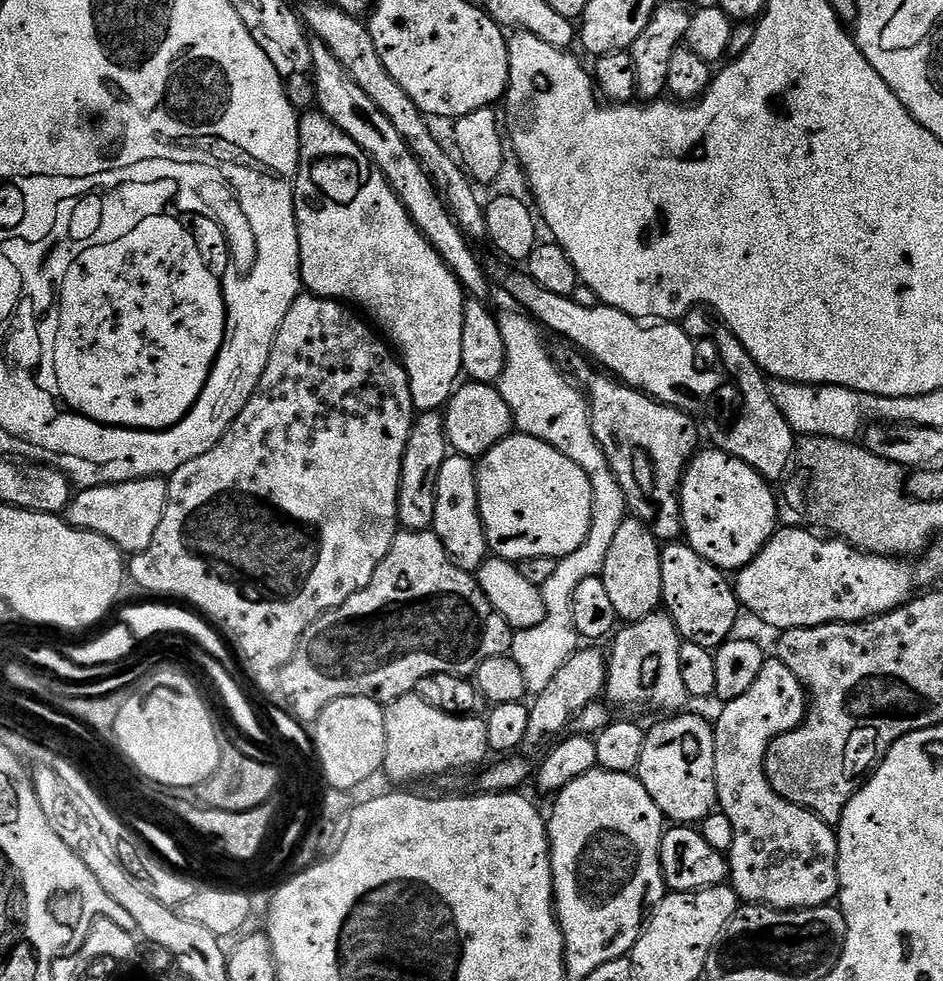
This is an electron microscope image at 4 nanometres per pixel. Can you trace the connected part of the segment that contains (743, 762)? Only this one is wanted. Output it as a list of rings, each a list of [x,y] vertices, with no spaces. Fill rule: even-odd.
[[[772,658],[764,663],[754,686],[742,694],[742,698],[734,698],[723,705],[720,717],[714,720],[716,730],[716,749],[714,750],[714,774],[716,775],[716,798],[718,801],[719,811],[730,818],[730,826],[734,826],[734,846],[727,852],[728,857],[728,875],[730,877],[730,887],[735,890],[744,904],[764,904],[767,908],[777,908],[779,912],[797,912],[800,908],[821,908],[824,904],[832,904],[840,895],[840,879],[838,878],[838,842],[836,841],[837,833],[833,825],[827,824],[822,818],[818,818],[810,810],[806,810],[797,804],[791,804],[786,798],[782,798],[770,786],[766,778],[764,763],[770,742],[774,742],[782,734],[794,730],[805,718],[808,711],[809,699],[800,685],[800,677],[795,676],[784,665],[780,659]]]

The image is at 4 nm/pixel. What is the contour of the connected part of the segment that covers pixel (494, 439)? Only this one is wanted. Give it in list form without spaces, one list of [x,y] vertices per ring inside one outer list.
[[[461,383],[448,399],[443,418],[451,451],[469,458],[485,456],[514,432],[510,406],[506,406],[506,398],[502,398],[499,387],[491,384]]]

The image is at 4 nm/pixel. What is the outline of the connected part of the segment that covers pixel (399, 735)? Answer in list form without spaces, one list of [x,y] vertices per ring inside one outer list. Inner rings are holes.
[[[415,694],[391,701],[385,707],[384,721],[386,722],[386,758],[382,772],[392,780],[420,780],[423,776],[435,778],[445,774],[456,774],[459,768],[468,768],[471,764],[483,765],[484,755],[489,755],[490,752],[486,738],[486,723],[483,719],[472,714],[451,716],[430,706],[430,702]]]

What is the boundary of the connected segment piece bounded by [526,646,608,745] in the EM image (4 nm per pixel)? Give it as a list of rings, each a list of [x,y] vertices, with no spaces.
[[[584,646],[575,652],[554,674],[550,686],[542,690],[531,701],[528,713],[530,714],[530,726],[526,730],[526,741],[529,745],[540,744],[551,736],[559,737],[569,731],[570,725],[579,716],[586,706],[597,703],[605,695],[604,686],[608,681],[608,656],[600,649],[600,646]]]

